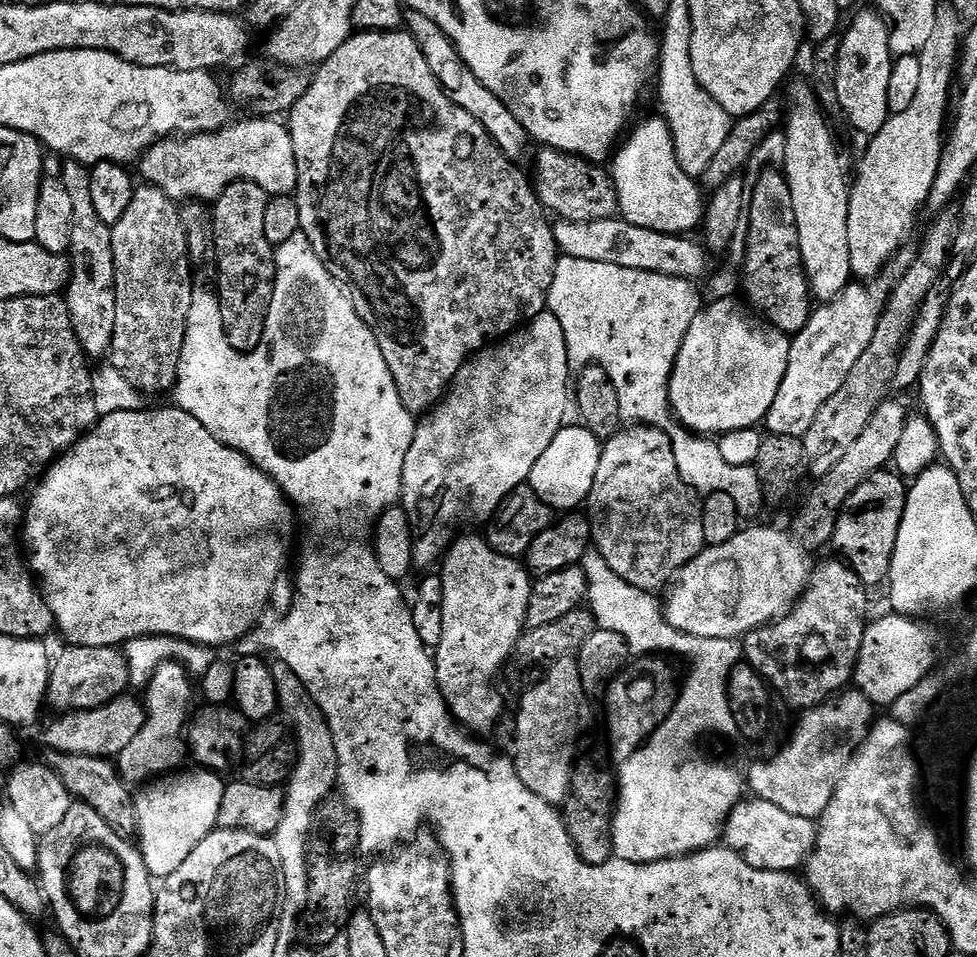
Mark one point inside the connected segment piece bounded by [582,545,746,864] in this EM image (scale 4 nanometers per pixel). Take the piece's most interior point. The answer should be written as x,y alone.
673,799

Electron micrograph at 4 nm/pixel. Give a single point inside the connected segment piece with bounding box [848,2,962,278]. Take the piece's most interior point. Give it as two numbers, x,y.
897,172

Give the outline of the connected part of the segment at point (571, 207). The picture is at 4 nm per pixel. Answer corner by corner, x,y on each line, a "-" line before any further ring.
544,146
539,151
541,152
536,156
536,176
534,175
536,197
553,217
572,222
598,222
611,220
619,213
618,194
607,167
592,164
589,160
557,148

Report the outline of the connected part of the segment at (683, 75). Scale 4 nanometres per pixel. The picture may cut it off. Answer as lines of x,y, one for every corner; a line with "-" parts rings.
673,6
669,8
667,16
663,17
664,36
658,40
658,76
660,72
660,85
657,86
656,92
660,95
660,108
663,119
668,121
668,129
672,135
674,142
674,150
678,158
678,166
682,166
682,170
686,175
693,178
703,177
706,169
710,166
710,162
714,162
714,154
718,149
726,143
726,138
730,134
734,123
733,117
726,114
726,110
722,110
722,106
718,106
718,102
714,102
714,98
710,98
710,94
706,94
706,90
702,90
702,86
698,82
698,78
694,78
694,66
690,62
690,34
692,33
692,19
690,18
690,10
687,6

